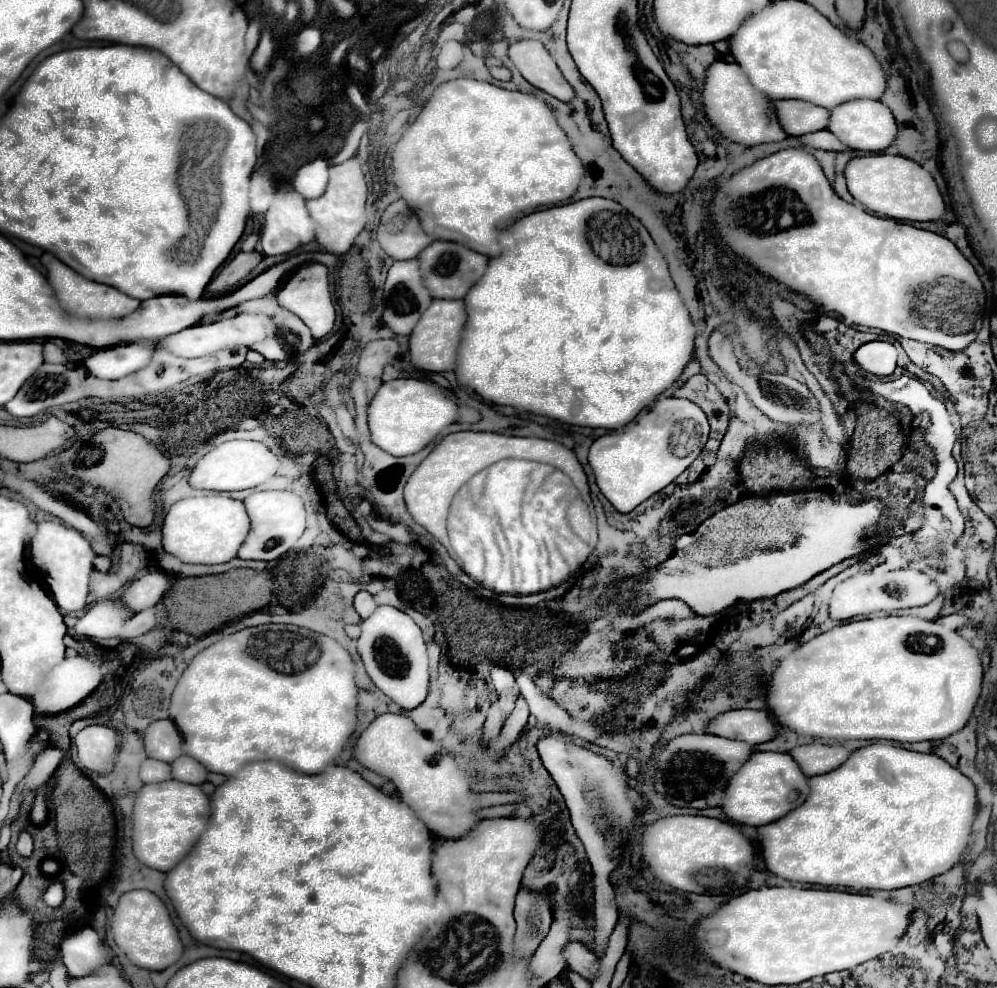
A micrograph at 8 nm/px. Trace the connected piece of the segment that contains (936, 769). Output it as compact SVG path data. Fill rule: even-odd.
M874 743L866 745L862 749L856 749L842 767L828 771L826 775L816 775L808 779L810 783L810 795L806 797L806 803L802 807L796 807L790 811L790 815L784 815L776 823L768 823L766 827L758 827L758 843L762 847L762 859L766 863L766 869L788 881L798 881L798 883L812 883L812 885L826 885L826 887L852 887L852 889L900 889L908 885L918 885L924 883L936 875L946 873L968 849L970 845L970 833L972 833L972 823L976 817L978 801L976 801L976 787L974 783L964 777L958 769L950 767L944 759L936 755L924 755L916 751L906 751L894 745L884 745L884 743Z

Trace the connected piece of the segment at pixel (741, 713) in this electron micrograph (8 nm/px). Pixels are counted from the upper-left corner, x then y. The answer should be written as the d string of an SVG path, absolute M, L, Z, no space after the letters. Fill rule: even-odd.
M736 709L726 711L714 717L706 727L706 733L746 741L750 745L758 745L770 741L776 733L776 723L768 711L752 711L752 709Z

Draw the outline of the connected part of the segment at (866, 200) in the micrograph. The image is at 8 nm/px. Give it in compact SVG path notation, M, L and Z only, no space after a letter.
M900 155L854 157L844 169L850 195L870 211L898 221L934 221L944 215L942 195L932 175L916 161Z

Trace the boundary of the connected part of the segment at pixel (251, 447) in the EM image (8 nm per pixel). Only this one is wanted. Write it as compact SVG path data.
M226 441L218 447L214 447L210 453L206 453L192 469L188 483L194 489L212 489L212 491L240 491L240 489L252 489L270 477L274 477L278 471L278 457L258 441Z

